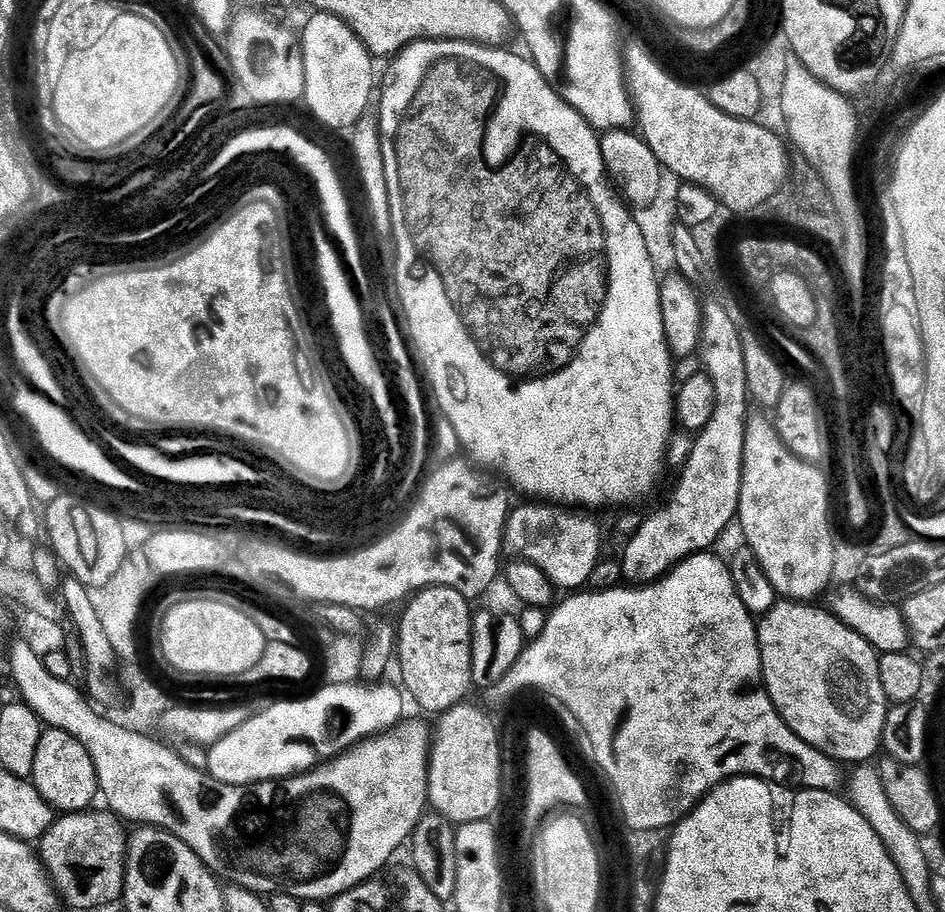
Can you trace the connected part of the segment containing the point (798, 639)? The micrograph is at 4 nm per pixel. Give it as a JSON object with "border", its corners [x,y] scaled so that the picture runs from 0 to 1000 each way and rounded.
{"border":[[[838,647],[825,655],[824,660],[818,662],[812,672],[813,681],[813,721],[817,734],[817,748],[821,754],[822,762],[825,763],[826,771],[830,772],[840,796],[849,806],[857,813],[859,817],[881,834],[903,833],[912,836],[913,833],[926,833],[935,825],[938,814],[938,796],[942,792],[942,783],[945,779],[944,766],[942,765],[942,752],[938,752],[938,726],[940,715],[927,700],[922,697],[915,689],[910,689],[902,681],[901,675],[891,674],[886,667],[878,664],[875,657],[858,654],[860,650],[855,647]]]}

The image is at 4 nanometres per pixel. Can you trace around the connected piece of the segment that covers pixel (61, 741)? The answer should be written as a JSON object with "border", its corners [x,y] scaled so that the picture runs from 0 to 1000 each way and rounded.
{"border":[[[48,797],[42,805],[40,827],[36,827],[36,844],[32,857],[39,871],[60,891],[87,890],[98,885],[97,876],[103,876],[106,859],[99,844],[99,836],[83,814],[70,800]]]}

